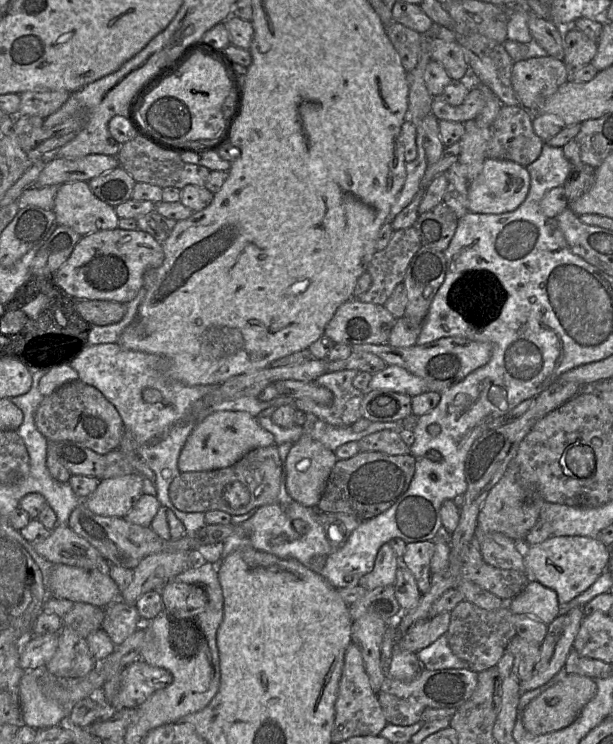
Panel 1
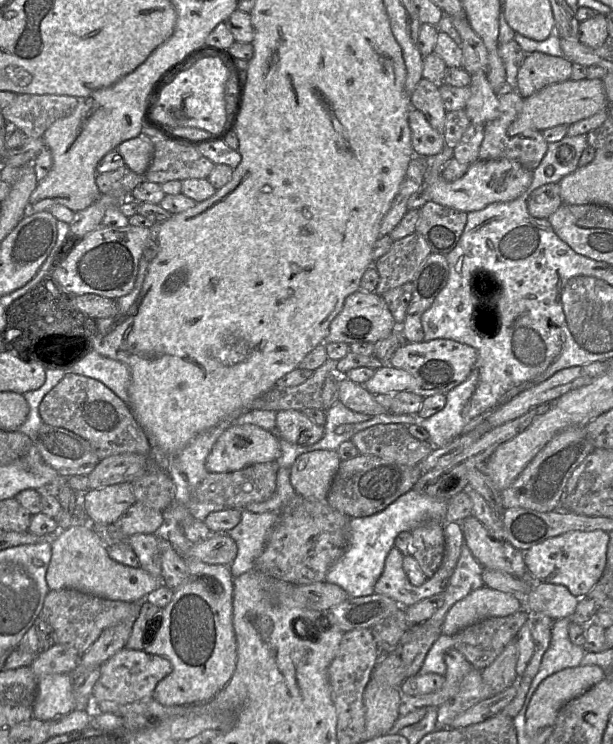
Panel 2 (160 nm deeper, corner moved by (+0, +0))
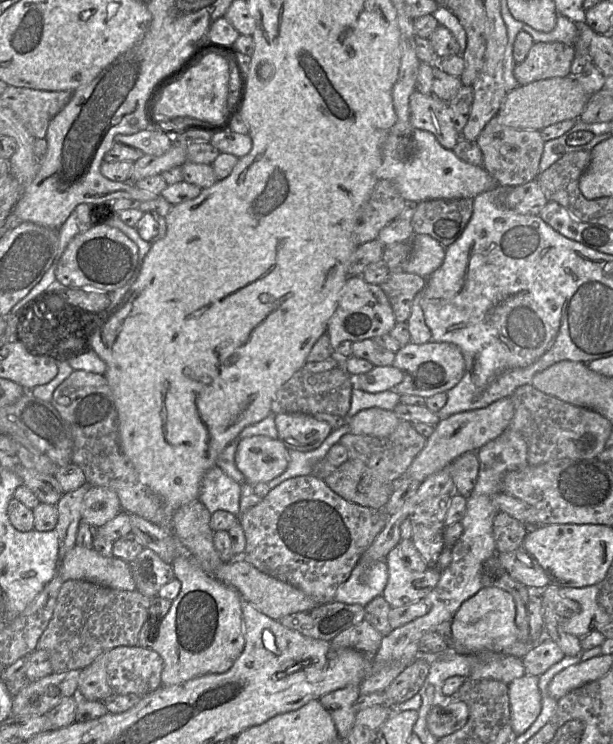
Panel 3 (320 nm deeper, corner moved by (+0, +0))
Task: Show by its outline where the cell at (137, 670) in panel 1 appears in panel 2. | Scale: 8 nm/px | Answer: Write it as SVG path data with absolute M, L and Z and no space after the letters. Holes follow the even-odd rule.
M124 647L100 666L100 677L92 689L92 703L111 701L130 704L147 700L151 698L158 682L171 672L172 666L167 659Z

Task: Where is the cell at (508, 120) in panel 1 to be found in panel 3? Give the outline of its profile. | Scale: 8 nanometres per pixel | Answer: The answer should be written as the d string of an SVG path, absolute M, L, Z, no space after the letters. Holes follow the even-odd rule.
M495 116L478 136L477 144L483 154L483 168L500 186L518 186L536 179L540 173L545 144L540 131L512 129L502 125Z

